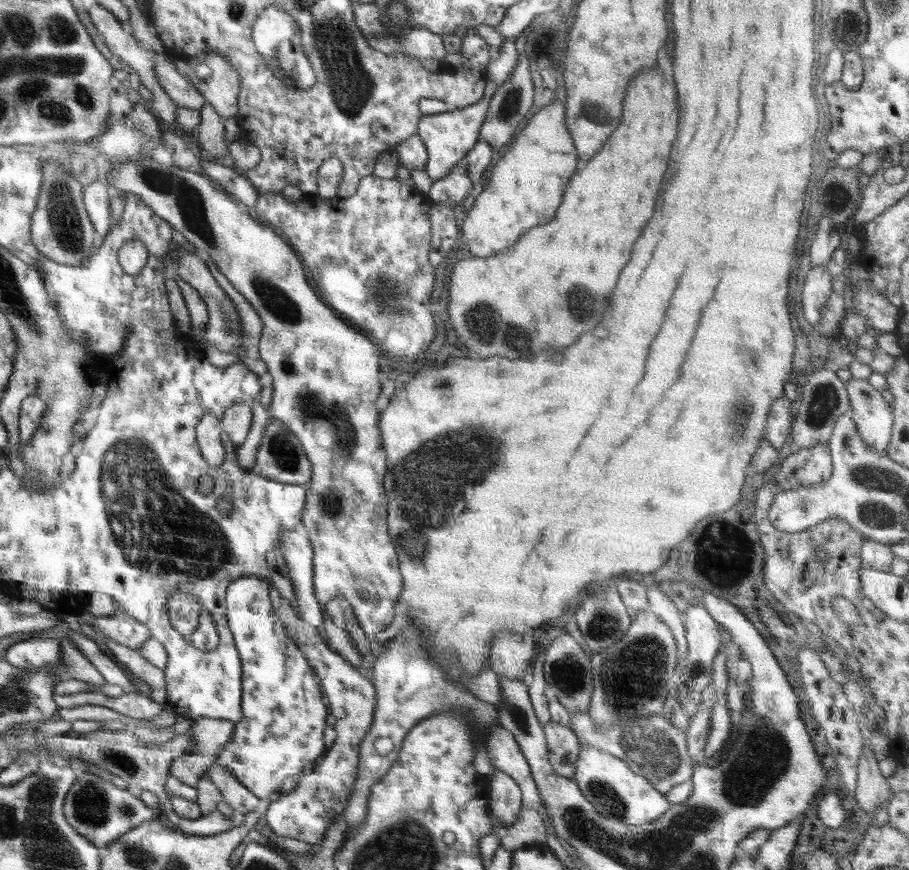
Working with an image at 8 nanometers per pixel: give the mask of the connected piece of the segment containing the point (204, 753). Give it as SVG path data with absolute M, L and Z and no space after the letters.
M218 718L191 719L191 737L193 748L186 756L175 758L169 768L169 774L184 784L197 789L198 781L214 764L223 746L230 740L236 723Z

